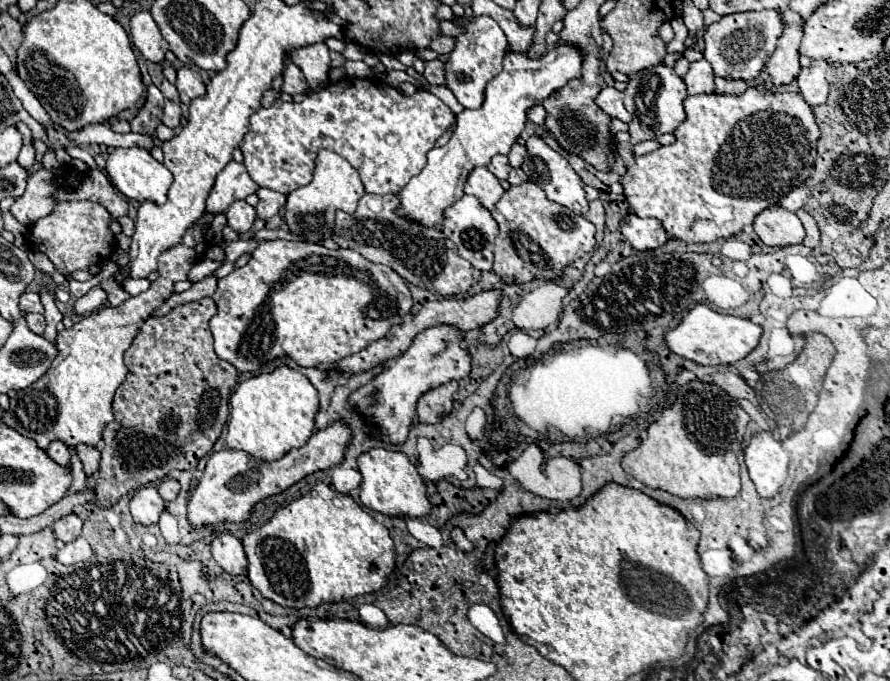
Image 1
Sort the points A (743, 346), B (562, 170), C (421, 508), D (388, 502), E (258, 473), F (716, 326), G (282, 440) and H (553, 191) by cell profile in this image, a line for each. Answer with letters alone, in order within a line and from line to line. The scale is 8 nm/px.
A F
B H
C D
E
G

